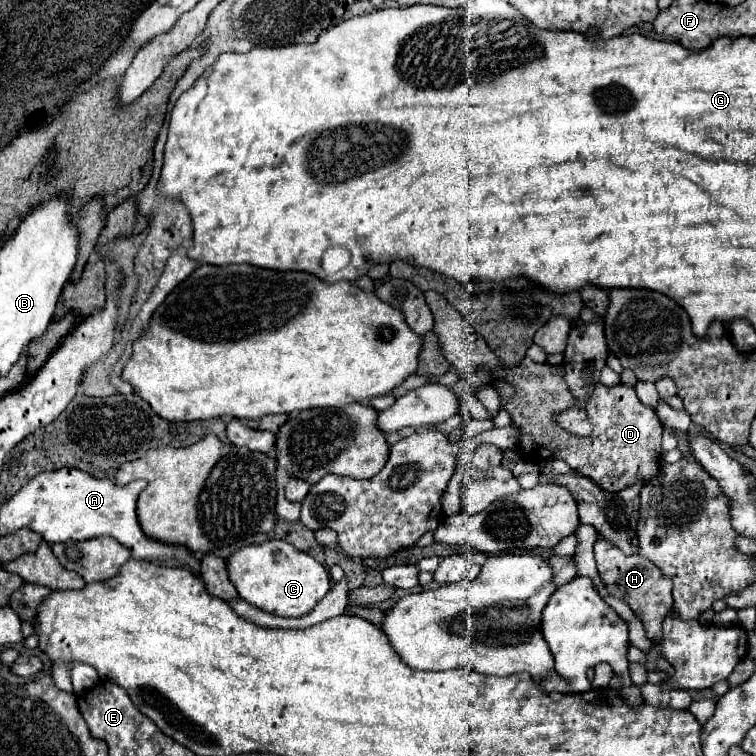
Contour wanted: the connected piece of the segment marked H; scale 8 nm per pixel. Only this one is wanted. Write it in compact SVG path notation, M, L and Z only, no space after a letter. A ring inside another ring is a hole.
M599 538L595 542L595 562L597 562L599 578L605 582L609 594L625 600L633 612L641 612L637 616L643 620L647 636L651 640L659 638L663 616L667 616L669 610L673 608L671 582L665 576L661 576L659 568L655 568L655 564L651 564L651 560L647 560L639 554L625 556L619 548L615 548L613 544L607 544L607 540L603 540L603 538Z

